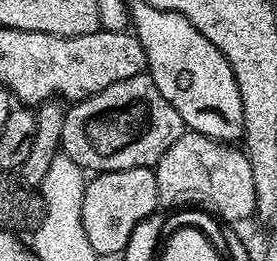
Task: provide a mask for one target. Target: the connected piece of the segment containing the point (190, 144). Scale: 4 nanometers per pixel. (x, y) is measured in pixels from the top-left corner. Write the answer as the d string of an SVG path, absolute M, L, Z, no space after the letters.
M187 130L161 154L153 171L157 178L157 198L164 209L183 210L190 206L206 210L223 222L255 216L257 194L253 186L253 166L242 147Z

